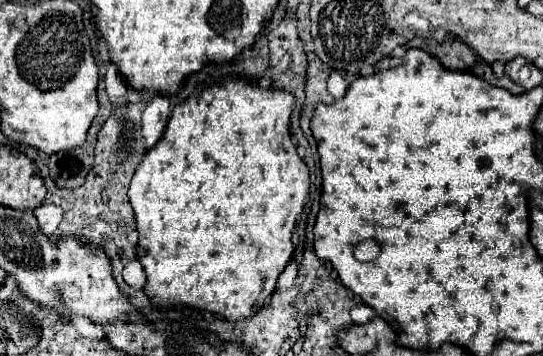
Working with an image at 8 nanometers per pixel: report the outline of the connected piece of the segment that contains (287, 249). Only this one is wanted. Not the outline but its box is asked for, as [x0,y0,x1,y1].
[128,76,308,320]

